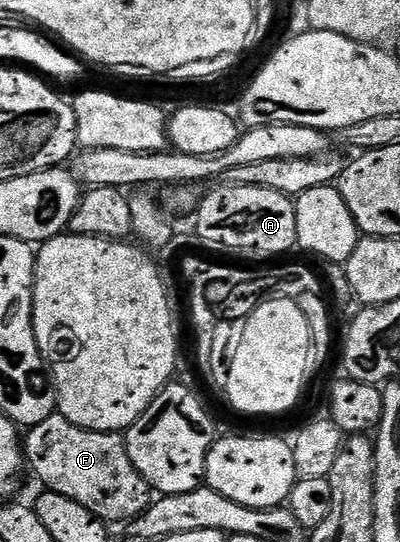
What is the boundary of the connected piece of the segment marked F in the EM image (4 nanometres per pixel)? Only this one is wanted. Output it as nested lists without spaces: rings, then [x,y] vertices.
[[[55,412],[47,420],[28,427],[23,438],[23,458],[37,473],[45,490],[54,490],[75,504],[83,504],[87,512],[107,524],[128,524],[149,507],[151,487],[148,480],[131,464],[131,456],[120,433],[88,430],[71,424]]]

